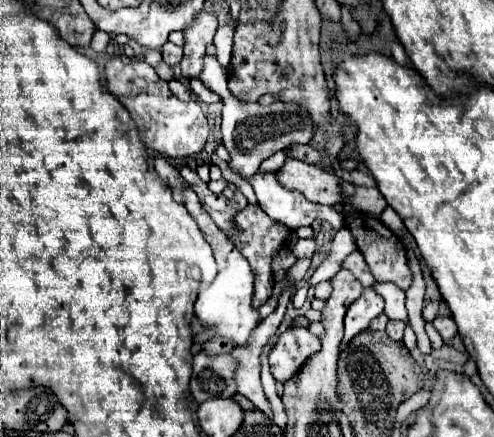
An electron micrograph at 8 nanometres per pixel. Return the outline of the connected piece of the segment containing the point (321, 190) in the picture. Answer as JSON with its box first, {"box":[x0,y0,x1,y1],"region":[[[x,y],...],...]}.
{"box":[274,158,342,206],"region":[[[288,158],[284,166],[278,168],[274,174],[284,188],[304,194],[310,202],[328,206],[342,202],[342,190],[338,186],[338,180],[326,174],[320,166]]]}

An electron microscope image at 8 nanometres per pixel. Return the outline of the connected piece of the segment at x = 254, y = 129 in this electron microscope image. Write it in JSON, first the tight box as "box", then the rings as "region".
{"box":[200,56,314,176],"region":[[[206,56],[204,58],[204,70],[200,74],[200,80],[206,88],[220,94],[224,98],[222,108],[222,144],[230,154],[228,166],[234,174],[240,176],[254,176],[260,162],[268,158],[270,154],[288,148],[290,144],[308,144],[314,134],[314,126],[308,118],[308,112],[296,104],[282,104],[274,102],[270,106],[258,106],[250,102],[238,102],[232,98],[226,86],[226,74],[222,72],[216,58]]]}

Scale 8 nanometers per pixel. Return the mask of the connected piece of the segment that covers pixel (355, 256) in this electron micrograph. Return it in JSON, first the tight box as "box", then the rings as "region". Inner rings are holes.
{"box":[342,250,376,286],"region":[[[356,250],[356,252],[352,252],[352,254],[348,254],[346,258],[344,258],[344,262],[342,262],[342,268],[348,268],[364,286],[372,286],[376,280],[374,280],[374,276],[370,274],[370,270],[368,270],[368,266],[366,266],[366,262],[364,262],[364,256]]]}

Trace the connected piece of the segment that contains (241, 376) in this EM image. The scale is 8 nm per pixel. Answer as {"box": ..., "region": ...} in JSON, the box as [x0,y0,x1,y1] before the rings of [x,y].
{"box":[230,258,310,418],"region":[[[310,258],[296,260],[296,264],[294,264],[292,268],[288,268],[288,272],[286,272],[288,282],[286,282],[286,288],[282,290],[282,294],[280,294],[280,298],[278,298],[276,310],[260,322],[260,328],[250,336],[250,340],[248,340],[248,344],[246,344],[244,348],[236,348],[236,350],[230,352],[230,356],[232,356],[234,362],[236,362],[234,378],[236,378],[236,388],[238,388],[238,392],[244,394],[254,406],[258,406],[260,410],[264,410],[266,416],[270,416],[270,418],[272,418],[270,404],[268,404],[268,400],[266,400],[266,396],[264,396],[264,392],[262,392],[262,384],[260,384],[260,352],[262,352],[264,344],[268,342],[268,338],[278,330],[278,326],[280,326],[280,322],[282,322],[282,316],[284,316],[284,312],[286,312],[286,306],[288,306],[288,302],[290,302],[290,298],[292,298],[292,294],[294,294],[294,290],[296,290],[296,282],[300,282],[300,280],[304,278],[304,274],[306,274],[308,268],[310,268]]]}

